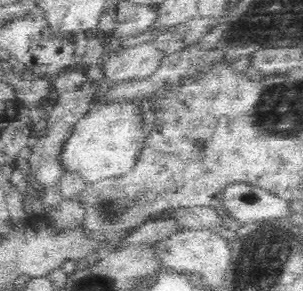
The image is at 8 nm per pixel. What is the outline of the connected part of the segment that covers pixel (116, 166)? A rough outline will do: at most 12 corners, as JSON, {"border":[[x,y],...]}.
{"border":[[135,100],[93,101],[61,156],[86,182],[130,172],[147,144]]}

